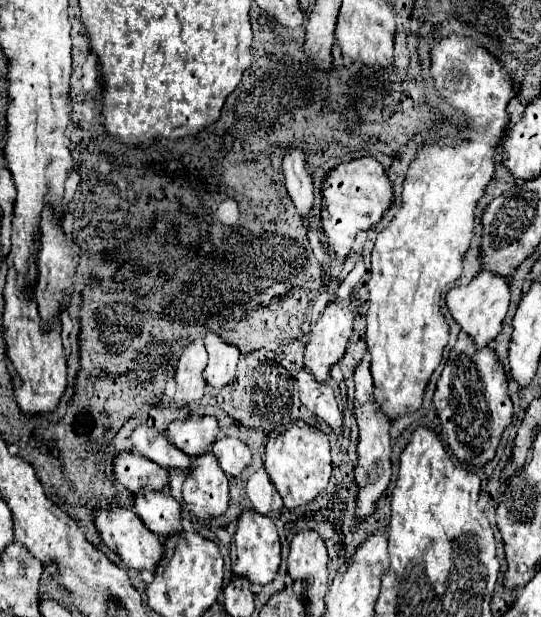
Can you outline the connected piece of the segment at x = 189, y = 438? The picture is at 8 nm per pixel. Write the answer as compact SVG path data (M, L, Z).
M191 415L183 421L173 421L165 431L169 441L189 457L205 455L211 451L211 443L219 439L219 427L215 417Z

